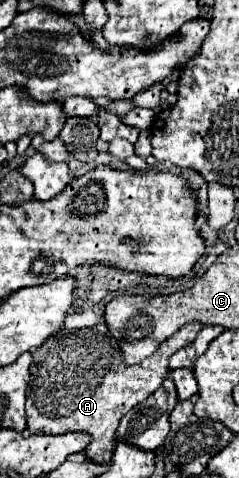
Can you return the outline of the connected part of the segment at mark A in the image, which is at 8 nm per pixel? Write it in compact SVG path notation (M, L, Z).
M106 324L80 330L60 330L34 352L26 400L28 430L44 434L88 432L92 442L88 444L86 456L96 462L110 462L116 448L114 434L120 418L136 404L144 402L164 382L170 374L170 356L188 346L200 330L202 324L184 324L184 328L164 340L152 356L134 366L124 364L120 344L116 344Z

